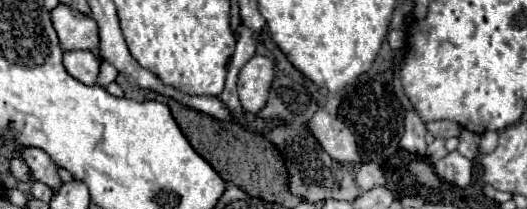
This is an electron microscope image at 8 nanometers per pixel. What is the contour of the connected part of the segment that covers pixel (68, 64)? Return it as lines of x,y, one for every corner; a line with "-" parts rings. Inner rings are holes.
69,51
63,55
63,65
77,81
85,85
95,85
101,61
91,51

